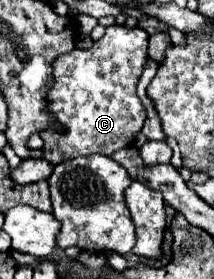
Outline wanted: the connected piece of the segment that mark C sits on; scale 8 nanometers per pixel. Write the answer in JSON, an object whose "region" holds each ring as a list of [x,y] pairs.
{"region":[[[111,25],[107,33],[93,43],[91,49],[73,49],[71,53],[59,55],[53,61],[53,85],[47,97],[47,109],[53,113],[59,129],[43,131],[43,159],[51,165],[59,165],[63,161],[81,157],[81,155],[113,155],[117,149],[129,147],[135,133],[141,131],[145,123],[145,109],[135,93],[137,81],[143,73],[147,61],[147,41],[149,35],[143,29],[129,29],[125,25]]]}

